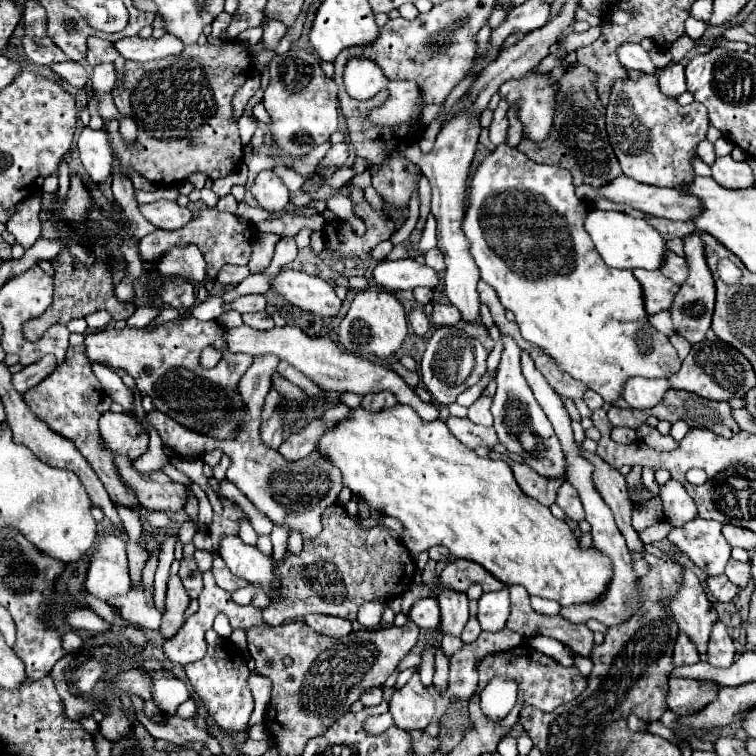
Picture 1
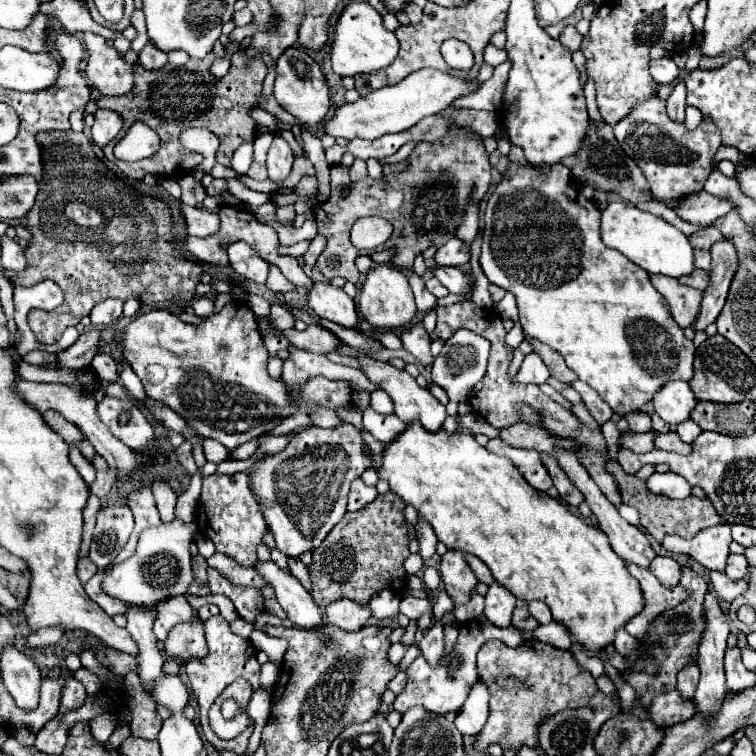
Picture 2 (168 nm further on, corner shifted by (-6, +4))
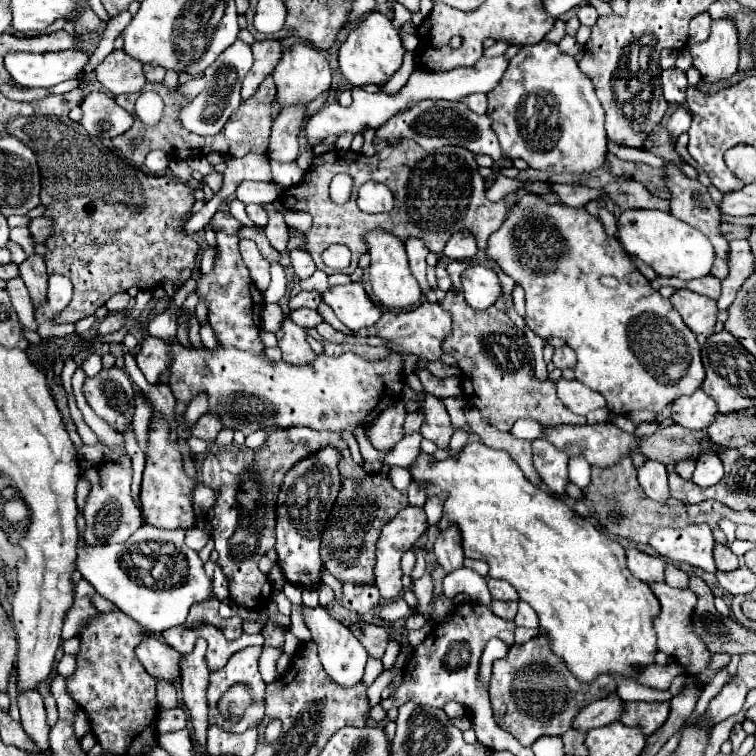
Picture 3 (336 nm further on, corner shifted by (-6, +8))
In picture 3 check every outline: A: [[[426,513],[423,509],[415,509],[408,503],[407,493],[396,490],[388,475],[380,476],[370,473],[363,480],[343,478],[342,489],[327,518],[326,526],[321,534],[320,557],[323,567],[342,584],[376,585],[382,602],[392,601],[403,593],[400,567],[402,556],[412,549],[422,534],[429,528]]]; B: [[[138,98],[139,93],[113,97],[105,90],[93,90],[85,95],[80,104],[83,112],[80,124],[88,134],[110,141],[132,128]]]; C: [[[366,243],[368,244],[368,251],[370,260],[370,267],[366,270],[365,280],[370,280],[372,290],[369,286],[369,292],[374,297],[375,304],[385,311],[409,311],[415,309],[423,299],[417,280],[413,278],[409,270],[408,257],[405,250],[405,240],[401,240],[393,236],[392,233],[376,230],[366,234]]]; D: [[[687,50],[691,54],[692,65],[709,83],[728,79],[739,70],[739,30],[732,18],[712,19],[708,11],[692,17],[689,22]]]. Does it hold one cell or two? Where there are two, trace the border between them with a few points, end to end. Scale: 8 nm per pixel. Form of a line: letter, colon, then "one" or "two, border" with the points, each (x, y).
A: two, border (409, 505), (401, 510), (379, 533), (375, 543), (375, 584)
B: two, border (114, 97), (113, 99), (117, 103), (134, 115)
C: one
D: two, border (712, 19), (706, 38), (701, 41), (689, 40)

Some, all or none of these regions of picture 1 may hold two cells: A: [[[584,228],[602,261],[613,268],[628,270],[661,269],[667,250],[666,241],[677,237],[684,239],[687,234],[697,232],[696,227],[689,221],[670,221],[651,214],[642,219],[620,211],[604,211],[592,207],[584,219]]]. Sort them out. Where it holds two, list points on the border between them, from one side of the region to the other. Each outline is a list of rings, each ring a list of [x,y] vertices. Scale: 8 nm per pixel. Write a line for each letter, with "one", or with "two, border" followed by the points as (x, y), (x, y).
A: two, border (645, 218), (656, 230), (665, 241)

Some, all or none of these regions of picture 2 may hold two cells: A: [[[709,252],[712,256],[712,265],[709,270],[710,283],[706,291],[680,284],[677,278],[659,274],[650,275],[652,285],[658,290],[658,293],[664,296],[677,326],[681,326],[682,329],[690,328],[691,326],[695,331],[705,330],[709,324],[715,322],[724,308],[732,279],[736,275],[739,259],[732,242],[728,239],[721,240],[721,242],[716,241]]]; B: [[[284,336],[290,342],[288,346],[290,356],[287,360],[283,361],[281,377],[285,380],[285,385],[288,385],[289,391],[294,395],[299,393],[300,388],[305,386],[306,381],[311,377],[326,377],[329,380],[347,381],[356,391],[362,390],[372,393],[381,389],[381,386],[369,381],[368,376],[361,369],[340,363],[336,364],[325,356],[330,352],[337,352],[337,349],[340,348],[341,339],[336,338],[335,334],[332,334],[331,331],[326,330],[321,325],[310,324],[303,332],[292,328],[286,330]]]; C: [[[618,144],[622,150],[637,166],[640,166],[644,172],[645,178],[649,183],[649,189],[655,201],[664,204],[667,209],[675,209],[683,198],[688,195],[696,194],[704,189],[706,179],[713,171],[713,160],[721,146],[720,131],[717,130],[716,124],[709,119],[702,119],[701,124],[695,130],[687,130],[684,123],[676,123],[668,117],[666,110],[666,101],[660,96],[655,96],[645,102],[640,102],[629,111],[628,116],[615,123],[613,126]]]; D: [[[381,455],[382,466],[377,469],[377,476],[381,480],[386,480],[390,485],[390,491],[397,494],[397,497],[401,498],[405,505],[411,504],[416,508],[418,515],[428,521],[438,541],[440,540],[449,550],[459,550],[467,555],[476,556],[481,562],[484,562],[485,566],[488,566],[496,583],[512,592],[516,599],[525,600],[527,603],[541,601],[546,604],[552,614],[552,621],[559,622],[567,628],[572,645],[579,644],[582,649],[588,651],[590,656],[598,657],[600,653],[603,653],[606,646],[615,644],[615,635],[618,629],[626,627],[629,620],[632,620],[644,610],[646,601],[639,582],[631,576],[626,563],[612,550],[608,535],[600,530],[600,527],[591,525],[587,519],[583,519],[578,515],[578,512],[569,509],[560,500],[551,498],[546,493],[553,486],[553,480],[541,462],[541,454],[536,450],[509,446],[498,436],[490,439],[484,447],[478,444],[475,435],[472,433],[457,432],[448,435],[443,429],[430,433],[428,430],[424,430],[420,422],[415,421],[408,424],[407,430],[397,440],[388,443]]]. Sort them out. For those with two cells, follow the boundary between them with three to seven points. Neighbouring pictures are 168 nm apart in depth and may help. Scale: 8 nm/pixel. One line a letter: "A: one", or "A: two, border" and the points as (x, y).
A: two, border (703, 291), (697, 317), (692, 323), (693, 326)
B: two, border (290, 345), (307, 351), (324, 355)
C: one
D: two, border (485, 448), (498, 455), (507, 457), (530, 485), (545, 492)

